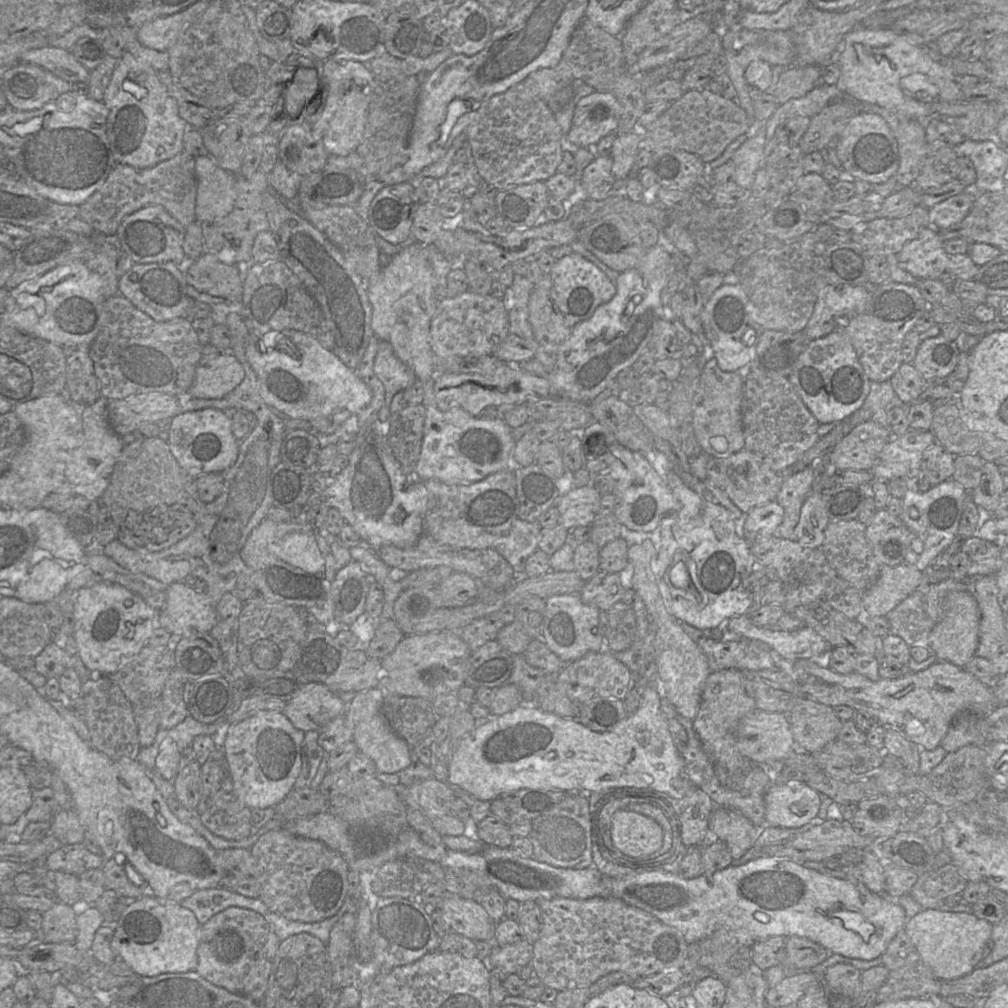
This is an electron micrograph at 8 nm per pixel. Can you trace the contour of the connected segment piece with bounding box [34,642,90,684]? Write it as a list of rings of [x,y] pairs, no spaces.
[[[50,642],[34,658],[34,669],[45,678],[59,678],[66,669],[74,669],[83,681],[90,678],[90,671],[77,654],[69,654]]]

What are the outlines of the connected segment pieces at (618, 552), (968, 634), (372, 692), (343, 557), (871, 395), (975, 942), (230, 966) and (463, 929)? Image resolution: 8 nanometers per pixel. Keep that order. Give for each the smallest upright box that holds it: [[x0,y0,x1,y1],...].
[[599,538,632,589],[866,540,980,672],[344,687,410,773],[315,508,364,571],[843,381,907,431],[904,909,992,980],[195,906,279,1002],[439,895,495,941]]

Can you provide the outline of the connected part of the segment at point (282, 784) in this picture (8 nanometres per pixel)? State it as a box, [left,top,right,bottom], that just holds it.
[223,710,303,808]

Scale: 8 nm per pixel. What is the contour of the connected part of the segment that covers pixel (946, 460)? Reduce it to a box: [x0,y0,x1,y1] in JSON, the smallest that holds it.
[921,441,955,487]

